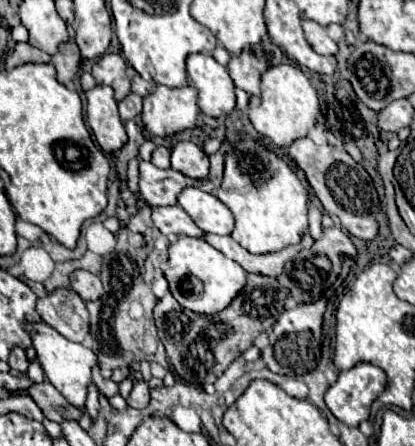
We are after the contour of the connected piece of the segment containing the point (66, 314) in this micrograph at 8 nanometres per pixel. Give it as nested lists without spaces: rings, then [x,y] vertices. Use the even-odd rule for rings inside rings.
[[[60,287],[38,299],[36,311],[44,323],[48,323],[70,341],[82,341],[84,335],[90,331],[86,305],[70,289]]]

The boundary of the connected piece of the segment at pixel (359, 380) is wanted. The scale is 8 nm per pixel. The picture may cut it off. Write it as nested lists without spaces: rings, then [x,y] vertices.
[[[360,363],[338,375],[338,381],[334,385],[330,385],[330,389],[326,391],[324,401],[338,421],[342,421],[344,425],[350,425],[350,427],[358,427],[364,419],[370,417],[370,407],[378,399],[378,395],[384,391],[384,387],[386,387],[386,373],[376,365]]]

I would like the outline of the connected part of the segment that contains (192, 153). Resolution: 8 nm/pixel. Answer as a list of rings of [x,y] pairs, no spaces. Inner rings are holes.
[[[180,141],[172,149],[172,169],[192,179],[206,179],[210,171],[208,155],[190,141]]]

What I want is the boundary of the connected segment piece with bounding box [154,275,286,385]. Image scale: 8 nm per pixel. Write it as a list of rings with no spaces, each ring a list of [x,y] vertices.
[[[248,275],[246,287],[236,299],[216,315],[198,315],[184,309],[172,293],[166,293],[154,307],[154,321],[158,337],[166,347],[174,371],[188,383],[214,383],[226,367],[238,359],[254,341],[254,335],[272,327],[280,315],[286,299],[280,283],[266,275]]]

